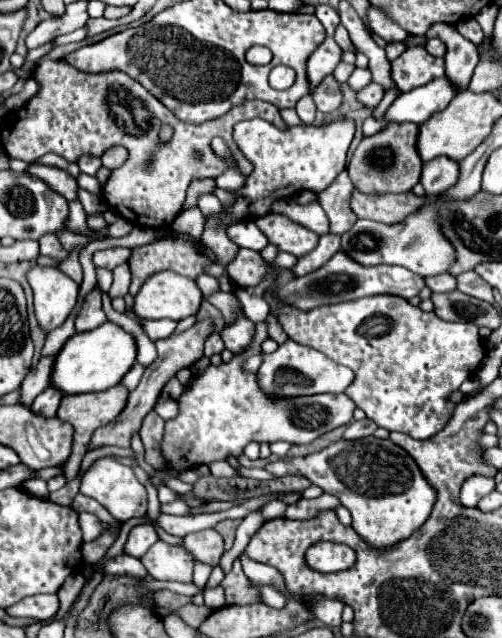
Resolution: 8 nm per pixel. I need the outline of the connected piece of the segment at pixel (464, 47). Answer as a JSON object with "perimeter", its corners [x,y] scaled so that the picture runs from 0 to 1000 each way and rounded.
{"perimeter":[[[861,38],[849,56],[869,56],[888,69],[888,122],[912,144],[924,144],[936,132],[936,119],[952,100],[948,69],[932,66],[920,53],[912,53],[892,38]]]}

